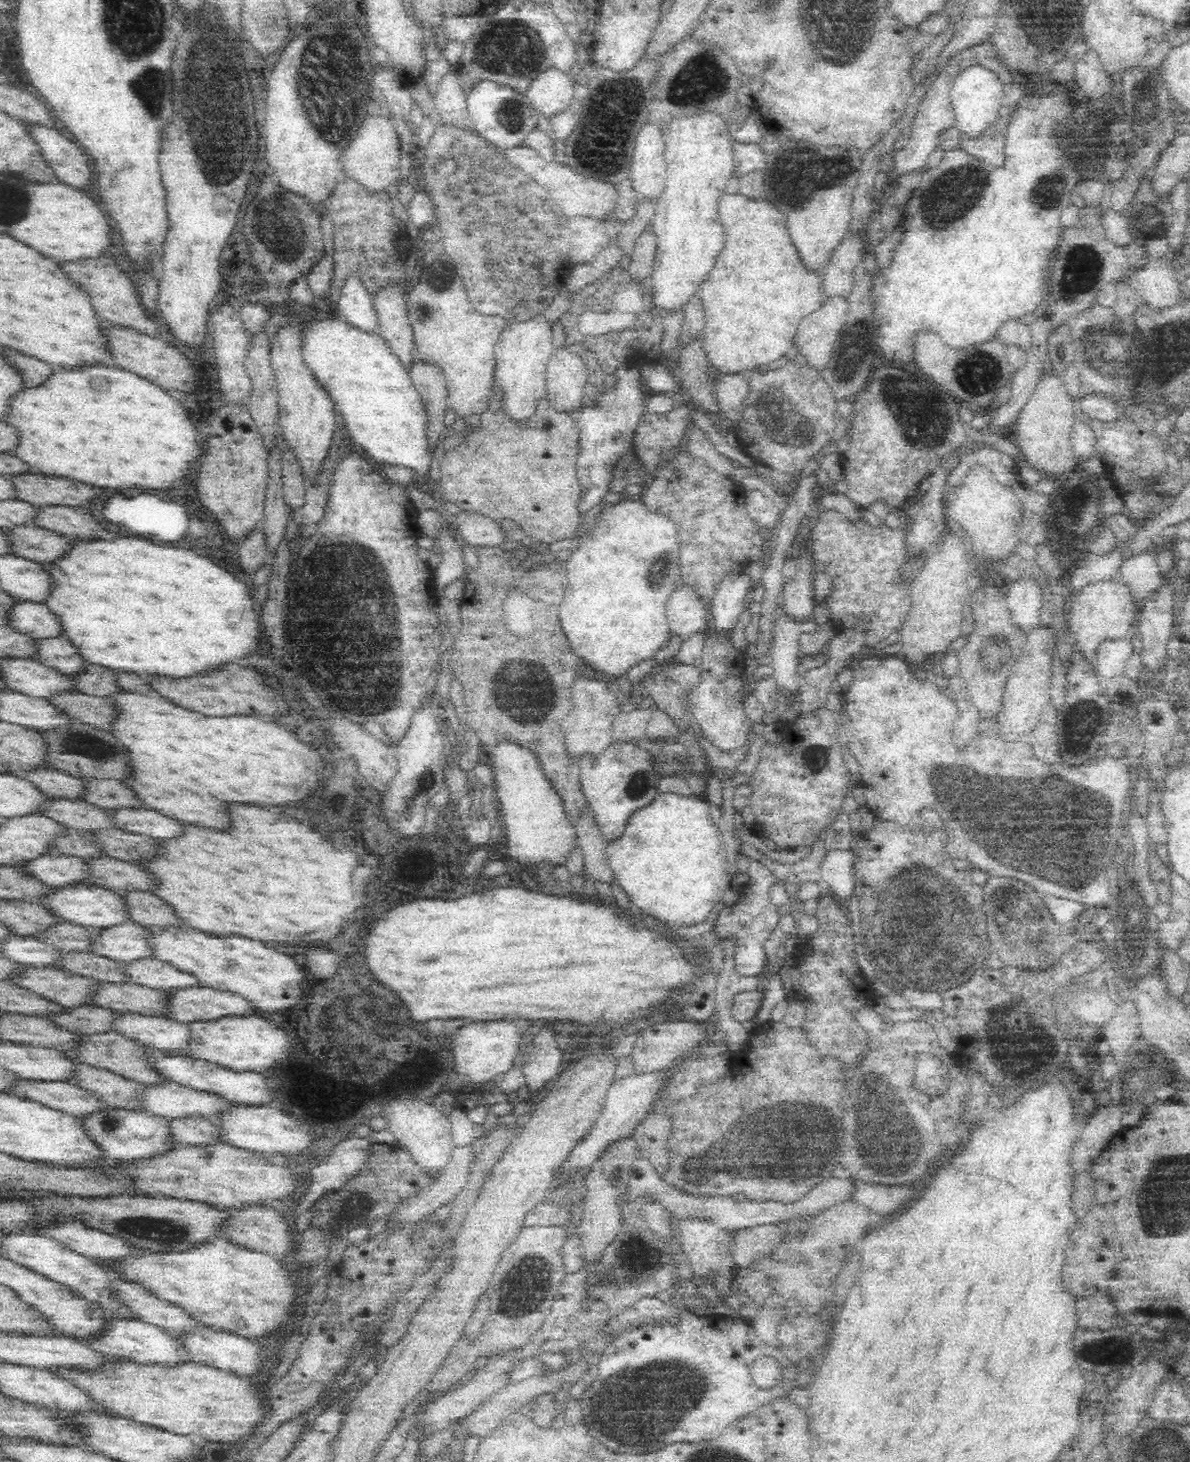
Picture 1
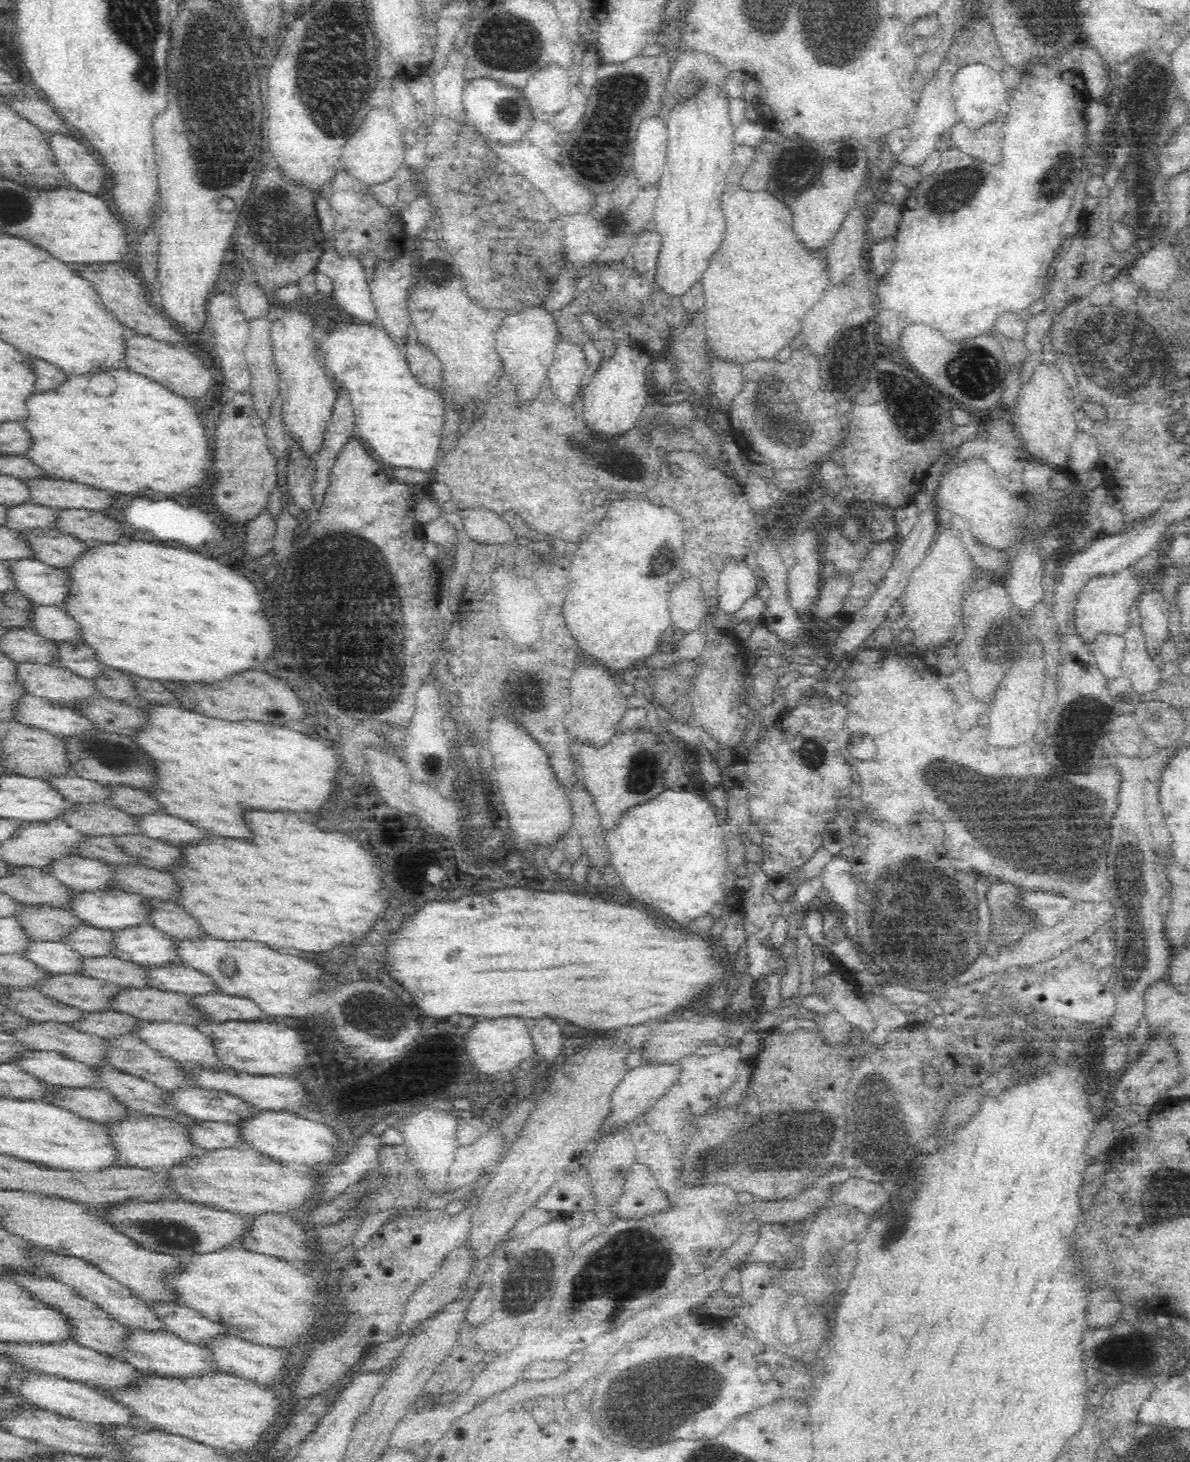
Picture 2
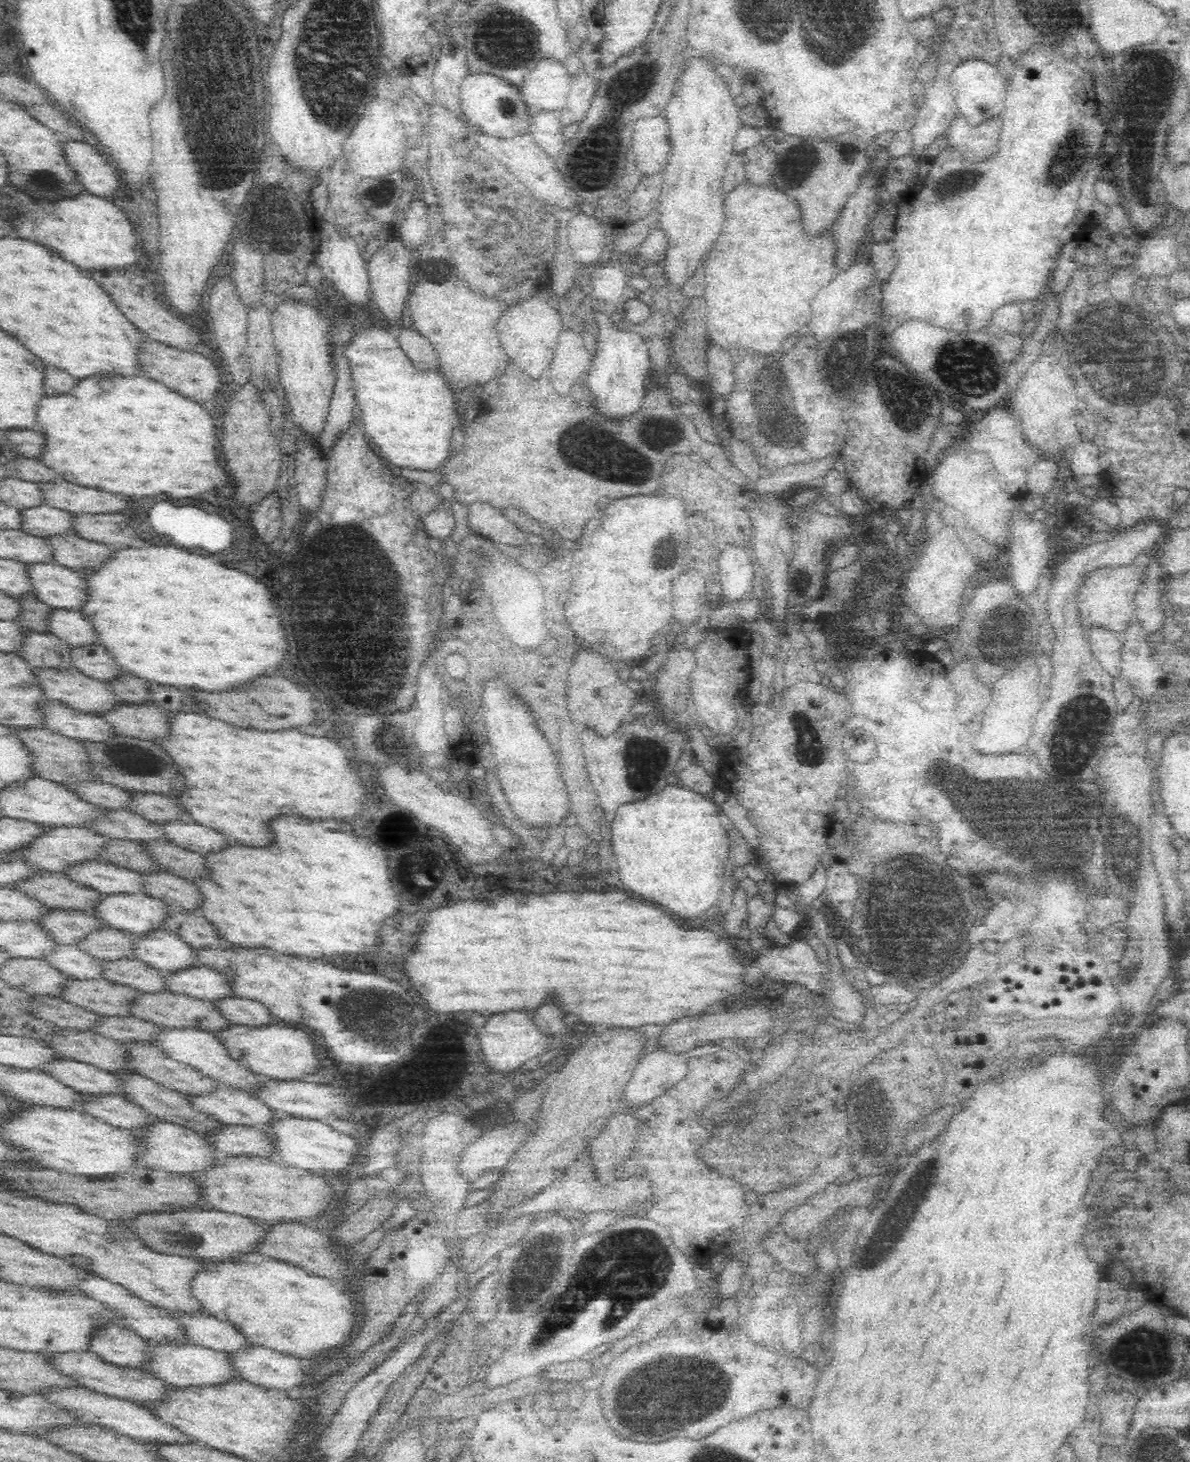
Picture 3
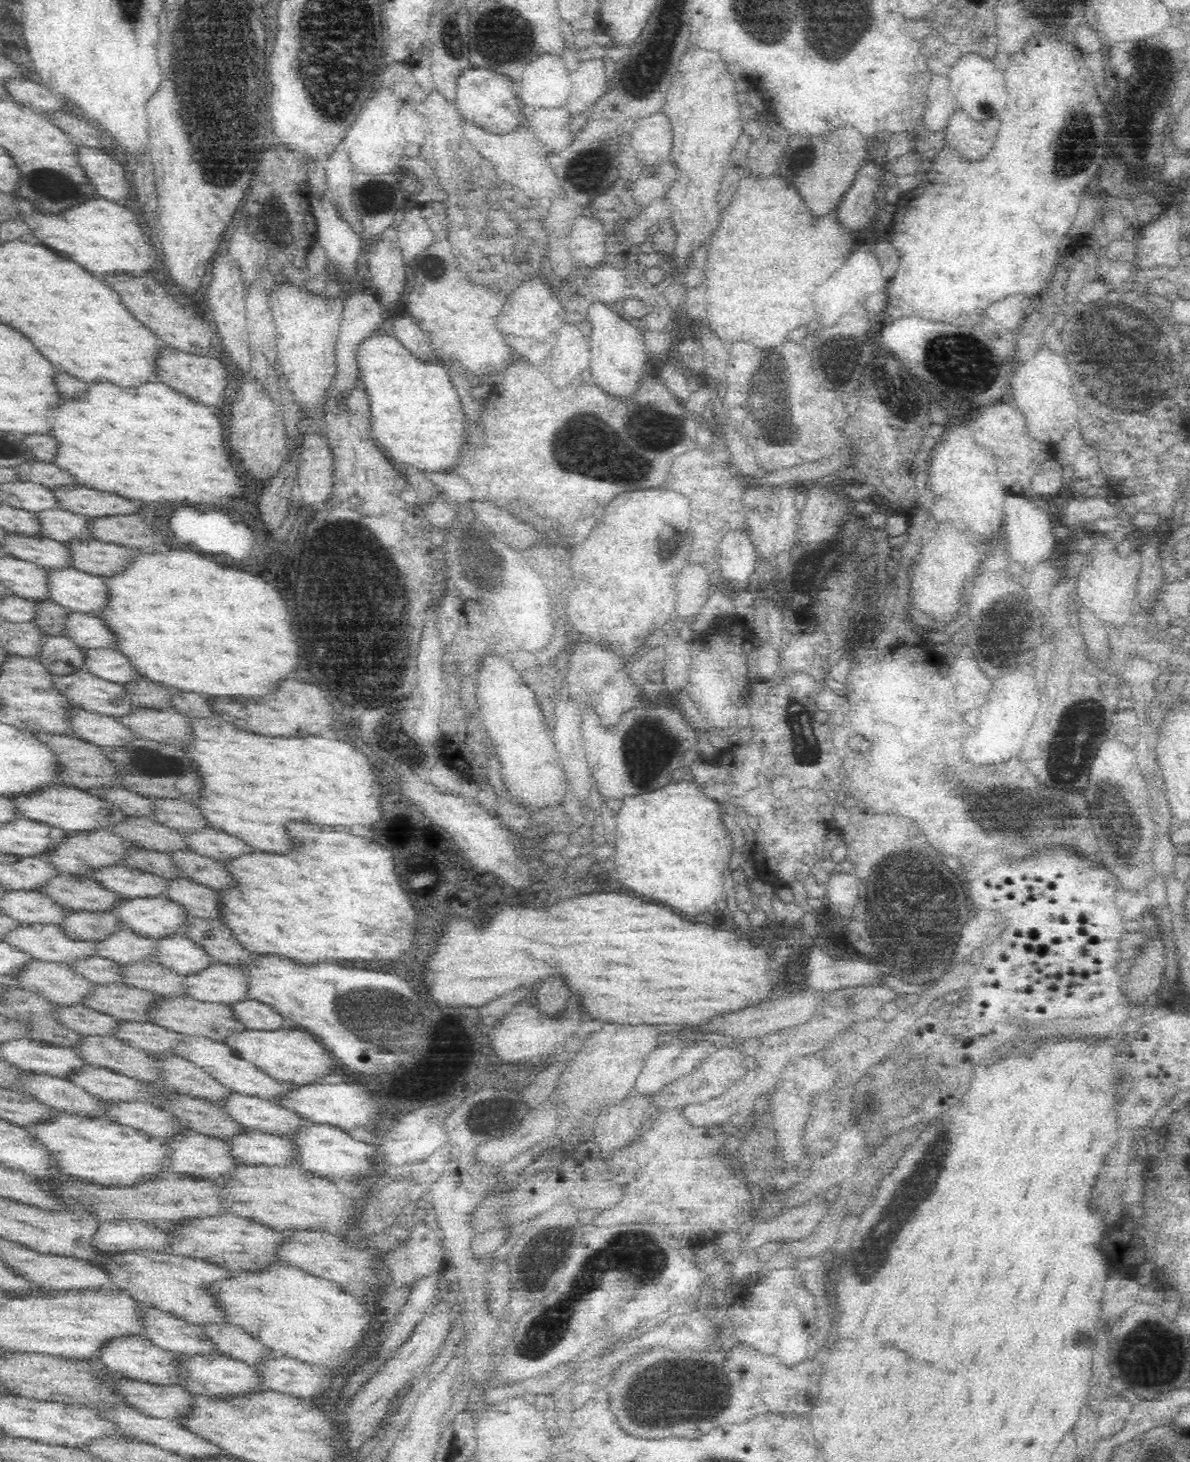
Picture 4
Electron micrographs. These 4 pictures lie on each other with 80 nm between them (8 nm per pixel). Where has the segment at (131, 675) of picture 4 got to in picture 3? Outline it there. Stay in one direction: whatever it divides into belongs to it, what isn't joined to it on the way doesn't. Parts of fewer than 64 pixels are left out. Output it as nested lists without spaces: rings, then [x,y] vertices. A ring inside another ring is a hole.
[[[92,644],[92,646],[78,646],[72,650],[72,666],[87,676],[103,681],[112,682],[116,678],[129,674],[124,666],[118,663],[116,655],[104,644]]]

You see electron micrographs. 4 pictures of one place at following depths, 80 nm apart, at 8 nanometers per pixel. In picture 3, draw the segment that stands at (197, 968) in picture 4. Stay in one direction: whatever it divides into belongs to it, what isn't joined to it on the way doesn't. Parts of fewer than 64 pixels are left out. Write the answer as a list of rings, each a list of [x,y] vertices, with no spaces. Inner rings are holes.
[[[166,929],[138,938],[139,942],[135,943],[135,958],[142,959],[156,968],[182,972],[202,965],[195,947]]]

